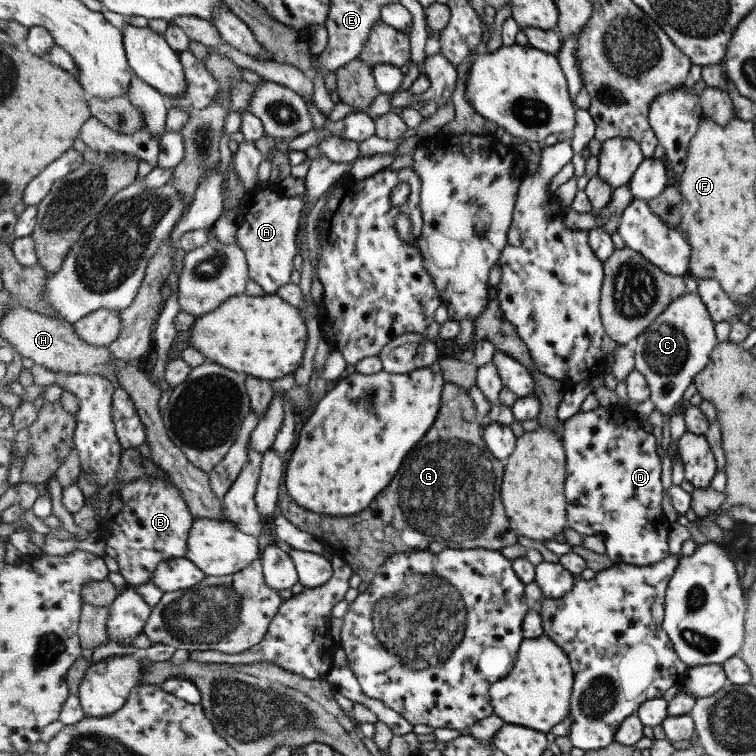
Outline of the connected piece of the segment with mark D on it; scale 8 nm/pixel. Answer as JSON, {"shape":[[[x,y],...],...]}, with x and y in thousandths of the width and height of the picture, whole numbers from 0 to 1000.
{"shape":[[[811,534],[803,538],[790,538],[779,545],[769,544],[753,556],[746,558],[746,574],[743,583],[749,593],[750,608],[750,635],[749,635],[749,656],[753,664],[753,692],[755,698],[766,704],[770,709],[792,709],[802,722],[802,734],[811,745],[829,745],[840,749],[860,749],[869,743],[876,743],[888,737],[885,728],[885,706],[888,706],[888,690],[882,688],[882,683],[877,681],[877,653],[880,653],[880,643],[874,635],[874,622],[877,622],[877,611],[872,606],[872,585],[862,574],[861,569],[856,569],[856,552],[845,553],[845,542],[833,542],[829,534]]]}

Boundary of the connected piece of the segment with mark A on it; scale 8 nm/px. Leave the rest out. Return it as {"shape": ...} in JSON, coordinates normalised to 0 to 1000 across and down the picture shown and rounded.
{"shape":[[[356,249],[329,251],[316,267],[312,284],[316,325],[325,332],[332,369],[345,376],[353,390],[366,389],[373,378],[384,374],[382,370],[390,360],[390,339],[394,335],[393,307],[398,299],[398,280],[401,280],[402,270],[401,262],[380,262],[380,259],[372,259],[369,254],[361,254]]]}

